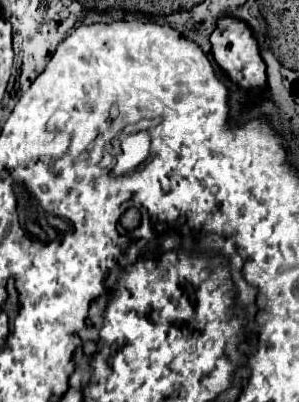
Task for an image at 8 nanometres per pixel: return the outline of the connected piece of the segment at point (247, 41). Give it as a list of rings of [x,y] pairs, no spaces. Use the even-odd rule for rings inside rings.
[[[223,16],[217,20],[217,28],[211,34],[211,52],[215,56],[215,62],[227,72],[227,76],[239,84],[241,88],[263,88],[267,84],[265,76],[265,62],[259,56],[259,46],[255,40],[253,30],[243,20],[237,20],[233,16]]]

